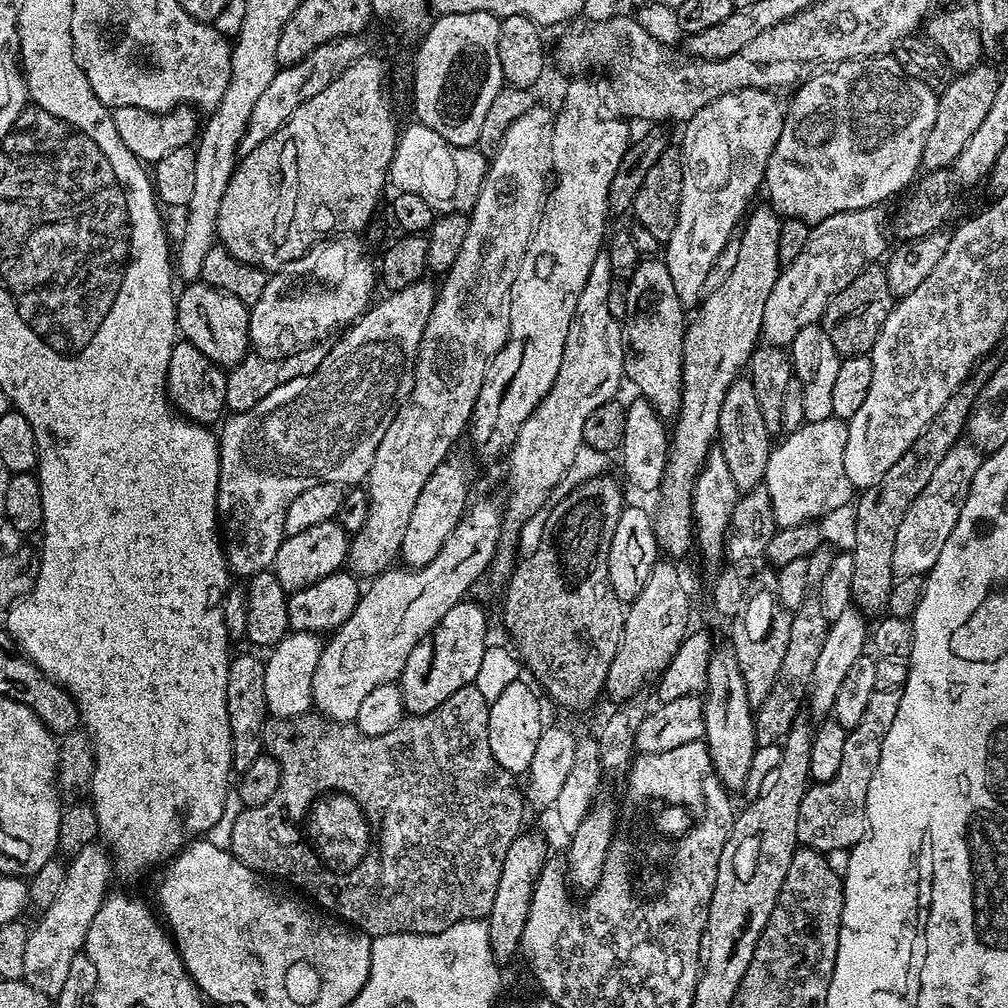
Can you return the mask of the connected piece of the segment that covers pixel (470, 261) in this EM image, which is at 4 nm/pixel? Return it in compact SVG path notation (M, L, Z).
M534 104L510 126L498 150L490 157L482 190L468 216L468 229L466 239L462 242L462 251L458 253L454 266L443 277L444 285L439 285L436 305L422 334L422 342L416 355L414 386L401 404L394 422L390 422L390 430L382 434L378 450L374 450L374 462L370 466L366 481L368 517L362 530L358 530L351 537L348 545L347 563L357 577L375 578L393 567L400 554L402 537L406 535L410 514L418 503L418 494L422 494L422 486L426 486L430 474L434 474L434 470L455 449L452 447L455 446L456 439L469 427L476 399L488 372L488 361L504 349L504 343L508 340L508 295L514 278L518 278L518 266L522 266L522 258L532 240L533 232L536 231L536 223L540 221L546 193L550 188L554 120L555 113L551 107Z

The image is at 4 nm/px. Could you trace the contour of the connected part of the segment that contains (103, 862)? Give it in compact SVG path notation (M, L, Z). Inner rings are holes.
M95 842L82 846L67 861L66 878L54 902L39 913L40 921L31 925L26 938L26 955L23 966L24 981L43 996L55 998L62 994L62 986L70 971L70 962L81 955L86 942L86 930L94 922L94 914L104 905L105 896L109 895L108 879L114 876L114 860L109 849L103 843Z

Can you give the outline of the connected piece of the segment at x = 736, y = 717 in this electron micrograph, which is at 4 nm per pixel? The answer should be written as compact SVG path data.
M713 651L710 662L708 663L708 680L704 683L702 693L704 701L704 743L708 746L708 753L712 759L712 765L716 771L716 777L724 783L728 790L745 787L747 774L750 770L751 759L757 750L756 743L756 722L754 719L754 708L746 698L746 684L742 682L741 671L738 670L736 657L731 651Z

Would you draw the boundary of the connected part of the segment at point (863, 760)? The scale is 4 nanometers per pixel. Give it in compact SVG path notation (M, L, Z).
M899 691L894 692L877 692L870 694L870 700L866 702L866 712L862 714L862 720L858 722L858 726L848 729L848 737L846 738L846 746L842 749L842 764L838 766L838 772L834 774L834 778L830 778L821 784L813 783L808 791L804 793L802 802L798 806L798 830L796 831L797 845L812 848L816 852L826 853L830 850L842 850L843 848L851 850L857 842L863 840L866 835L868 819L866 818L866 790L870 790L870 778L874 778L874 770L878 770L878 758L882 758L882 742L886 738L886 730L890 730L890 722L894 722L894 714L898 714L898 702L900 701Z

